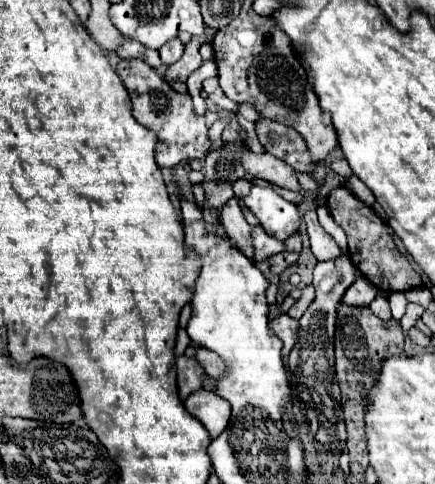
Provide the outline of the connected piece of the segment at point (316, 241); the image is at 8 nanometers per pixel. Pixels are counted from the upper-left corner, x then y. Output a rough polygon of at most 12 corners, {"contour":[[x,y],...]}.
{"contour":[[312,209],[304,213],[312,253],[318,261],[346,255],[320,227]]}

